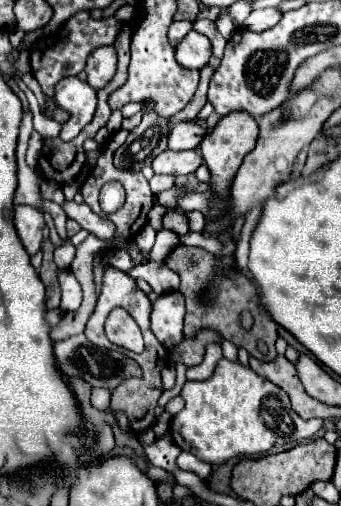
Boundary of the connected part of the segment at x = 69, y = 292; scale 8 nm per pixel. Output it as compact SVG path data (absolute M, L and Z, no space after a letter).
M59 270L59 284L61 284L61 310L73 312L79 308L83 292L79 288L79 282L73 274L65 274L65 270Z

